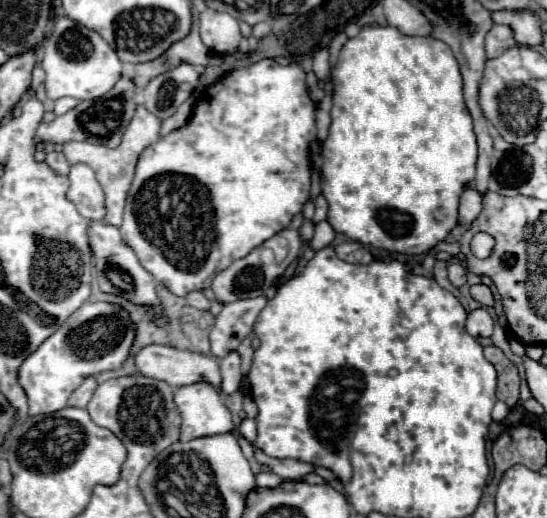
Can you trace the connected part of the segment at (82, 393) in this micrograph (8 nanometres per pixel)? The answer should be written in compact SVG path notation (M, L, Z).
M86 377L84 383L70 395L68 405L70 405L70 407L80 407L80 409L84 409L84 407L88 405L88 401L92 399L92 393L94 393L96 385L98 385L98 383L96 383L94 377Z

